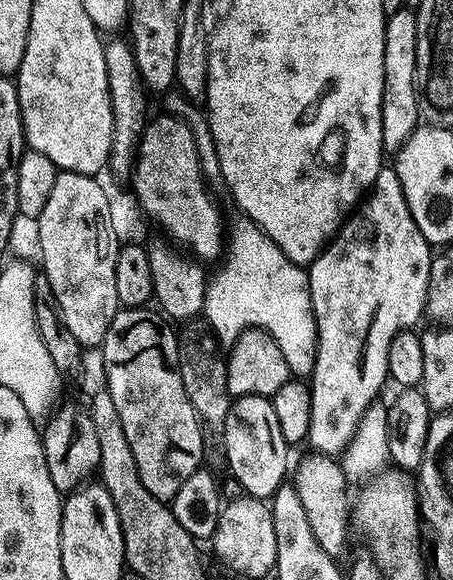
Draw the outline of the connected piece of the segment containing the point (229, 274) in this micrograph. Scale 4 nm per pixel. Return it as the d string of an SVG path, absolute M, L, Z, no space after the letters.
M240 216L240 226L236 226L236 234L228 234L227 245L232 247L232 254L225 252L223 261L228 263L228 266L220 262L224 274L220 274L220 278L212 282L212 294L204 294L203 317L212 327L216 341L224 348L232 347L238 335L244 330L267 330L270 336L274 336L278 348L282 348L282 356L286 356L289 371L296 376L311 375L312 365L316 363L316 317L312 311L312 297L305 267L297 266L289 260L282 252L282 248L278 248L278 244L274 244L270 236L262 233L259 226L248 226L250 221Z

